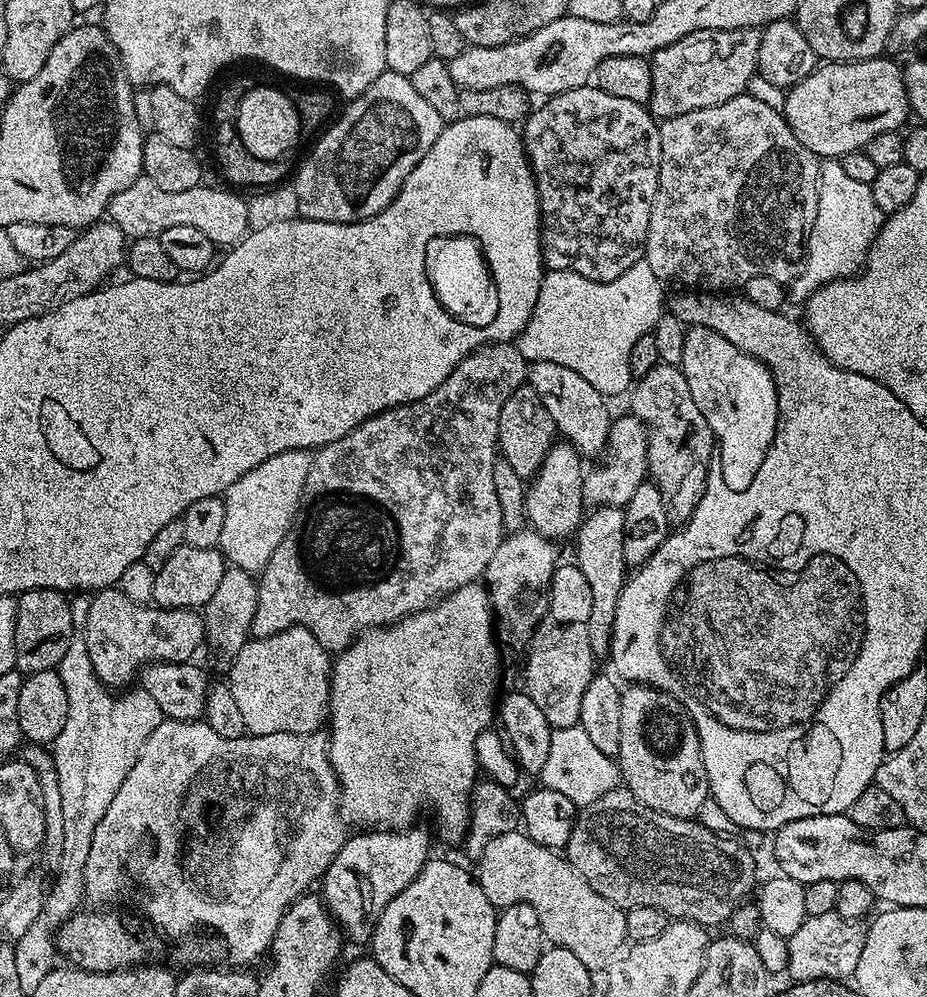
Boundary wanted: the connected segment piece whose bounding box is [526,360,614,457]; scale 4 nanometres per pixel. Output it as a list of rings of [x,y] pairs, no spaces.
[[[531,361],[528,365],[527,383],[542,398],[542,406],[554,418],[556,431],[567,443],[576,449],[581,457],[603,453],[608,442],[608,431],[613,417],[608,417],[609,401],[582,374],[574,374],[567,366],[558,366],[558,362]]]

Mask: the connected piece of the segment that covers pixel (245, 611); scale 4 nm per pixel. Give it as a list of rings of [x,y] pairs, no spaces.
[[[308,450],[274,454],[274,458],[266,458],[258,466],[254,466],[254,470],[242,474],[242,478],[238,478],[238,482],[234,482],[234,486],[230,486],[228,491],[223,493],[225,517],[218,547],[224,553],[225,561],[231,566],[225,567],[222,582],[218,585],[218,590],[214,590],[214,598],[210,598],[210,602],[204,605],[202,619],[207,625],[207,639],[225,644],[228,647],[229,657],[236,656],[245,641],[249,639],[256,609],[256,584],[253,577],[251,580],[244,572],[253,572],[253,574],[263,572],[266,562],[270,562],[270,554],[278,550],[278,542],[282,542],[284,535],[292,529],[292,520],[300,508],[302,490],[306,486],[306,474],[310,474],[313,459],[313,453]]]

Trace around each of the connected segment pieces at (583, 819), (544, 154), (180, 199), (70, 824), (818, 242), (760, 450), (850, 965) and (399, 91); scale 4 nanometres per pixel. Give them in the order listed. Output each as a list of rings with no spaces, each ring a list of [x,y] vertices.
[[[617,786],[579,809],[568,839],[566,859],[582,874],[582,878],[586,878],[586,882],[590,882],[595,892],[618,908],[654,906],[654,910],[662,910],[673,921],[723,925],[742,902],[749,899],[748,891],[757,883],[749,849],[728,838],[707,829],[696,818],[683,820],[650,810],[650,806],[642,806],[628,788]]]
[[[585,86],[566,90],[557,96],[549,96],[543,101],[541,108],[533,107],[522,124],[522,139],[528,163],[532,166],[532,176],[536,180],[536,193],[540,199],[540,243],[542,245],[542,260],[549,269],[558,272],[573,272],[582,274],[582,278],[590,278],[598,282],[610,282],[634,262],[645,259],[644,247],[648,241],[650,230],[650,210],[658,190],[658,174],[662,158],[662,138],[657,117],[648,111],[647,107],[638,102],[630,102],[630,98],[614,98],[614,94],[606,94],[601,88]]]
[[[141,178],[126,186],[126,190],[112,196],[106,216],[118,225],[128,238],[159,237],[160,232],[170,230],[170,226],[194,226],[202,230],[202,234],[206,234],[206,238],[213,240],[216,245],[231,246],[240,243],[250,231],[247,218],[248,201],[244,196],[239,196],[239,191],[224,188],[201,186],[194,190],[175,192],[162,190],[162,186],[154,186],[154,182]]]
[[[76,638],[70,642],[70,650],[62,654],[62,662],[58,669],[62,678],[62,686],[66,686],[66,726],[62,726],[62,734],[50,746],[50,751],[40,746],[32,746],[27,750],[26,759],[30,766],[38,774],[38,782],[42,786],[42,798],[44,799],[44,817],[46,818],[46,836],[49,841],[56,840],[60,836],[60,857],[56,860],[54,875],[58,877],[60,886],[66,884],[68,874],[76,876],[70,878],[70,884],[76,880],[76,888],[86,888],[84,879],[84,867],[86,858],[90,858],[90,846],[94,839],[94,830],[98,822],[102,822],[102,814],[110,807],[110,802],[122,786],[126,774],[130,774],[130,766],[138,758],[146,738],[158,730],[160,723],[166,719],[164,711],[146,694],[143,688],[133,687],[133,692],[124,692],[121,696],[115,696],[115,691],[110,690],[109,685],[104,684],[96,677],[94,666],[90,662],[90,654],[86,654],[86,646]]]
[[[821,159],[818,214],[810,230],[804,266],[800,269],[800,275],[791,281],[786,292],[787,299],[791,303],[793,300],[803,305],[816,289],[829,280],[839,280],[859,273],[885,219],[885,212],[878,206],[878,202],[874,202],[871,184],[854,182],[854,178],[842,171],[839,159]]]
[[[697,326],[688,328],[686,350],[682,350],[682,362],[678,367],[684,373],[686,386],[690,386],[690,394],[694,397],[698,410],[702,410],[702,418],[706,418],[718,445],[718,466],[722,470],[722,478],[734,491],[746,490],[746,486],[754,482],[758,470],[762,470],[762,462],[776,434],[778,398],[772,372],[760,360],[738,350],[734,342],[722,338],[722,334]]]
[[[837,912],[818,914],[804,919],[798,930],[789,936],[787,975],[793,981],[801,980],[842,980],[855,977],[858,958],[862,958],[864,932],[857,921],[839,916]]]
[[[387,70],[374,78],[374,82],[366,86],[363,94],[349,99],[345,104],[348,105],[345,106],[344,113],[342,108],[339,115],[323,129],[319,137],[321,140],[313,146],[312,153],[301,162],[300,169],[296,172],[294,189],[297,194],[297,210],[305,220],[353,224],[377,216],[400,193],[410,170],[414,170],[414,166],[422,162],[446,123],[418,95],[418,90],[414,90],[409,77]]]

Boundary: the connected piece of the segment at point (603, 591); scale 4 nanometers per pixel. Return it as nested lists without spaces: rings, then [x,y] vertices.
[[[600,506],[593,512],[596,513],[585,524],[583,521],[575,533],[576,557],[574,557],[574,563],[582,570],[583,577],[590,585],[593,598],[589,622],[590,646],[593,647],[595,655],[602,658],[602,656],[607,657],[610,652],[612,627],[618,610],[620,589],[626,583],[626,565],[622,554],[625,534],[624,509],[620,506]]]

